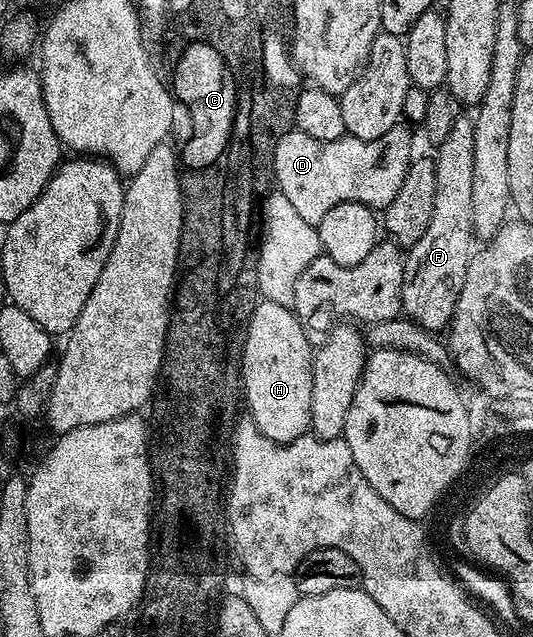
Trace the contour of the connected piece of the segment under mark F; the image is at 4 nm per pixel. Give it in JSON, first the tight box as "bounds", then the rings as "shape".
{"bounds":[401,115,475,332],"shape":[[[461,115],[445,135],[435,154],[435,201],[431,221],[415,245],[405,255],[405,272],[401,286],[402,312],[425,331],[444,332],[453,319],[453,310],[469,262],[475,254],[473,218],[471,217],[471,173],[473,172],[473,119]]]}

